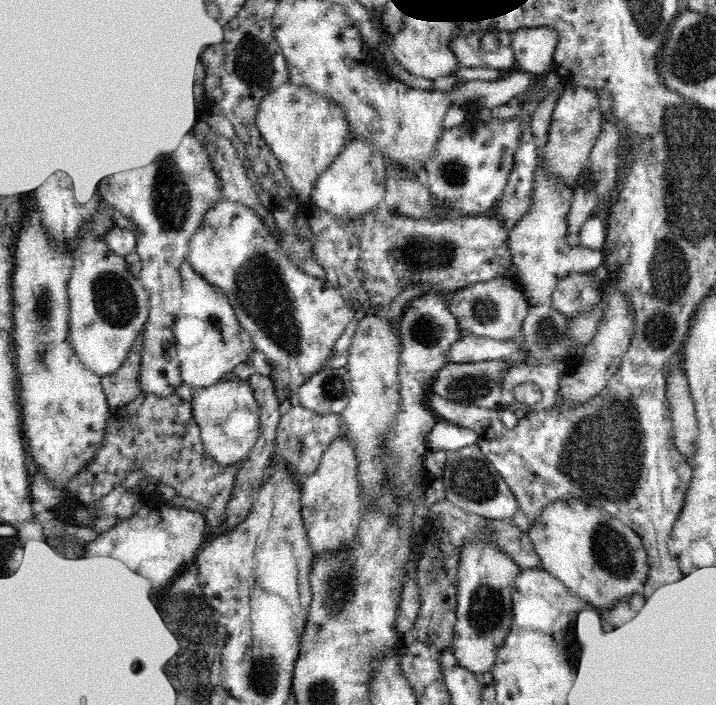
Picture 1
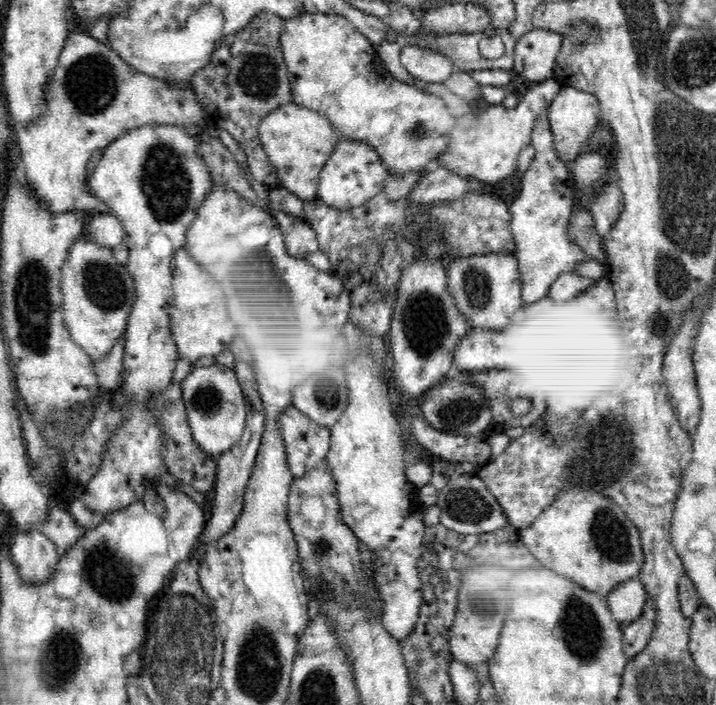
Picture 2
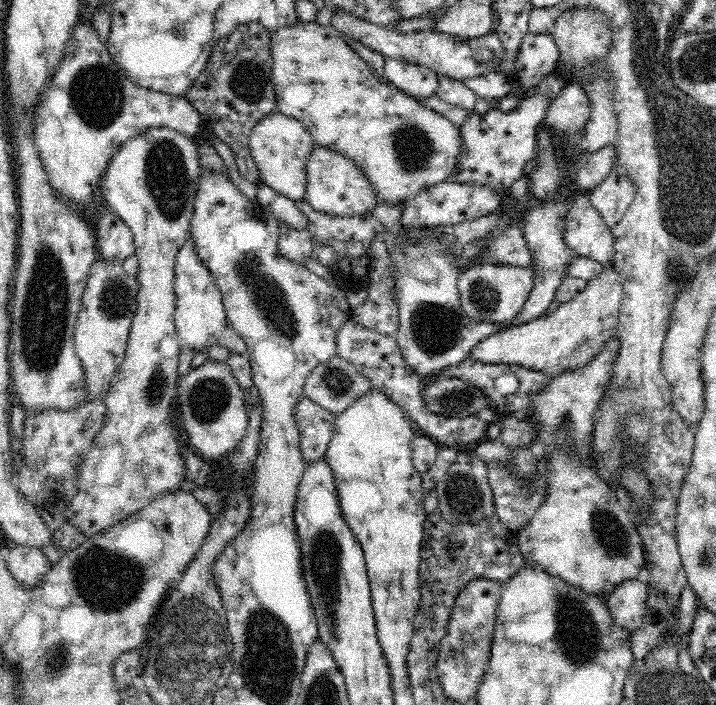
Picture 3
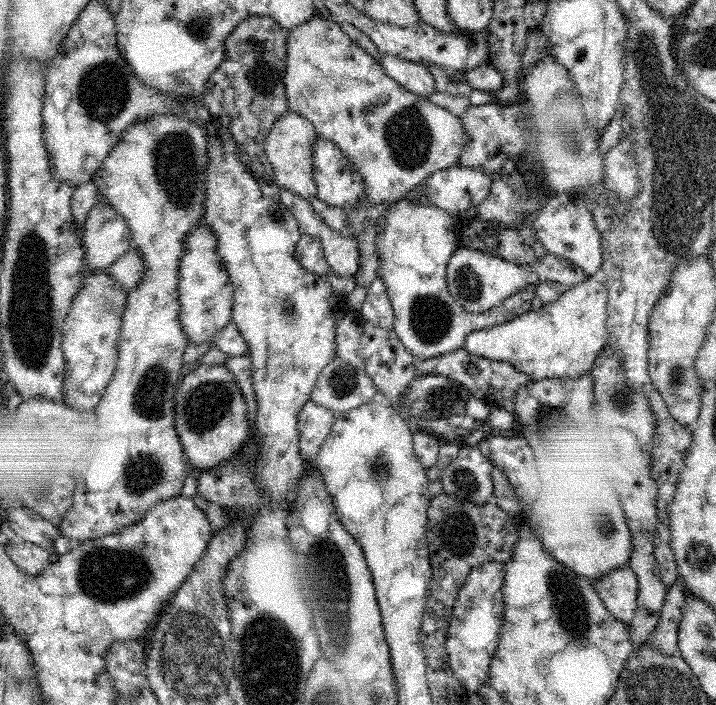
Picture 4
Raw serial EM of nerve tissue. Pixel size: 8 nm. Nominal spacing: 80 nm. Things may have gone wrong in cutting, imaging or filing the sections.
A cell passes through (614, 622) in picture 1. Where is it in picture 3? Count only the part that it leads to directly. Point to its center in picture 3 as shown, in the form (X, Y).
(627, 602)

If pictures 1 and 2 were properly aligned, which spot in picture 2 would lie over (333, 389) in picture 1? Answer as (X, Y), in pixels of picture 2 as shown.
(324, 397)

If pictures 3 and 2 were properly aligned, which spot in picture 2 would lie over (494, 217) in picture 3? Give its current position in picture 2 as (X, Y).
(486, 199)

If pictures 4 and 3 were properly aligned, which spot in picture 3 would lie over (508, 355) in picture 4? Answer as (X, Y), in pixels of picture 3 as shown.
(517, 357)

